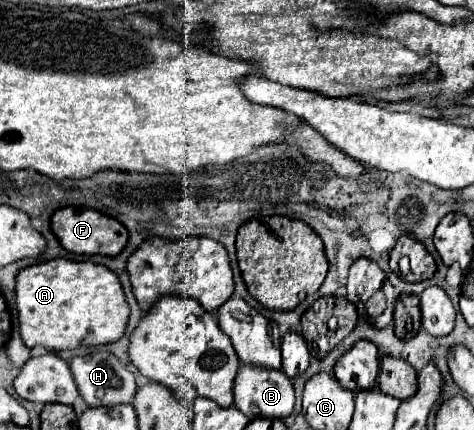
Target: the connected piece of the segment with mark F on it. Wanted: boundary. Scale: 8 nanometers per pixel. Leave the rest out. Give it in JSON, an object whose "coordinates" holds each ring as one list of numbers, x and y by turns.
{"coordinates":[[62,208,62,210,54,212,52,230,58,236,60,244,72,254,86,254,86,256,100,254,100,256,114,258,128,244,128,230,120,222,116,222,96,210,88,210,88,208]]}

